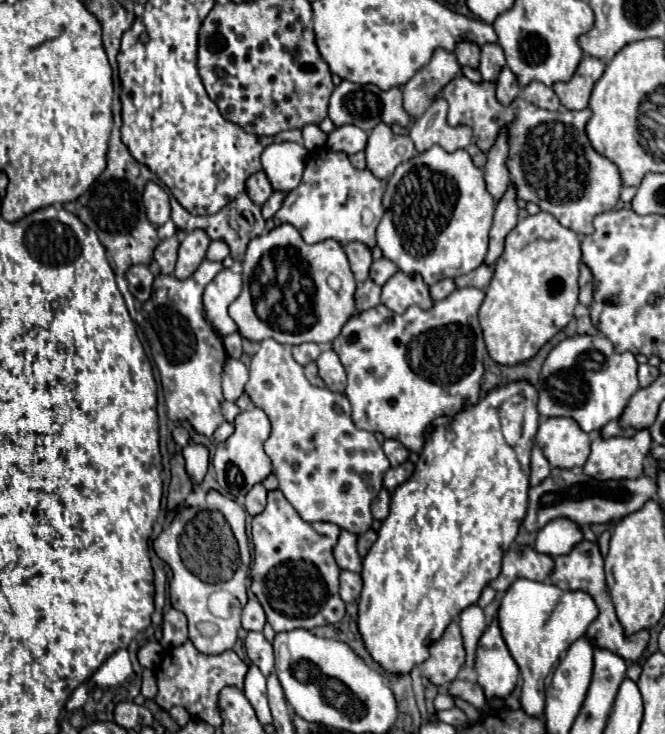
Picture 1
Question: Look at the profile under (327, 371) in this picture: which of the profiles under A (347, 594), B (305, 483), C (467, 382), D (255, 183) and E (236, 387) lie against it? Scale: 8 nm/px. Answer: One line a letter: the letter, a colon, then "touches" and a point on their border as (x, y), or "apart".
A: apart
B: touches (334, 391)
C: touches (342, 365)
D: apart
E: apart

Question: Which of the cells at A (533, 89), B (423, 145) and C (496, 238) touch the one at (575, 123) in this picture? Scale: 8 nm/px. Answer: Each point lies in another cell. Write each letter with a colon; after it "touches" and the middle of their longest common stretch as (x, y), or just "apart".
A: touches (538, 106)
B: touches (457, 125)
C: touches (515, 190)

